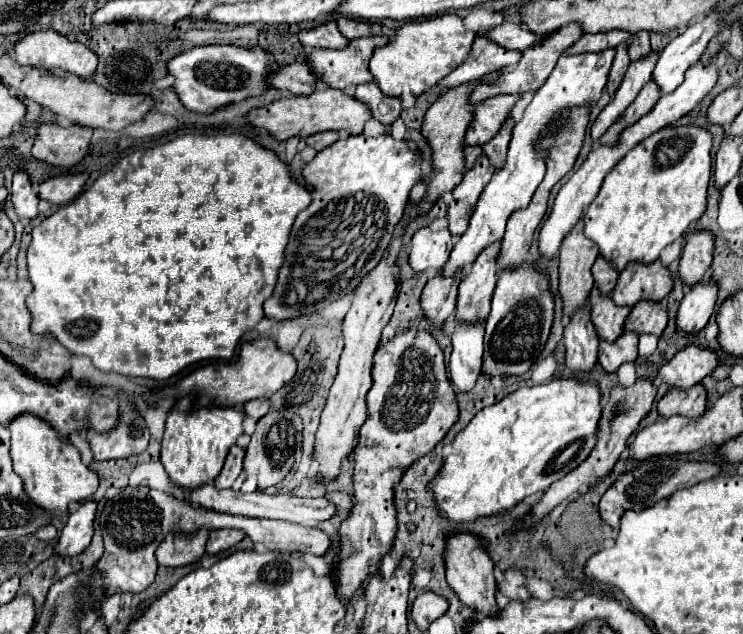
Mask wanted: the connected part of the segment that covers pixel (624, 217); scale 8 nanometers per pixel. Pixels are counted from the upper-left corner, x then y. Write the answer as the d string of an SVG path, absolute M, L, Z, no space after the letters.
M668 126L636 144L604 178L604 184L584 214L584 234L596 242L600 254L624 270L628 262L642 260L650 264L658 260L660 252L680 238L686 228L696 222L706 210L706 190L712 174L712 134L698 126Z

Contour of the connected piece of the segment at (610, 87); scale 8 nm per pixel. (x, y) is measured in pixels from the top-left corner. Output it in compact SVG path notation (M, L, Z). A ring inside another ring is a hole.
M624 42L624 44L620 44L616 48L616 58L614 58L614 64L612 64L612 70L610 70L610 76L608 76L606 90L608 90L610 96L614 96L614 92L622 84L622 78L624 78L624 74L628 70L628 64L630 64L630 58L628 58L628 42Z

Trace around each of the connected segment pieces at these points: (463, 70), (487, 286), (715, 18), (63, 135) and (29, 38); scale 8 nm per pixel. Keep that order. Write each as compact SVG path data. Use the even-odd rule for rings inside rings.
M478 36L472 42L468 58L440 82L440 88L450 90L462 84L478 82L490 72L512 68L518 60L520 60L520 52L508 52L506 48L496 48L492 40L488 40L486 36Z
M500 242L490 244L480 252L474 260L470 272L460 282L458 304L456 304L456 320L458 322L476 322L484 320L490 312L490 300L496 286L498 266L496 258L500 254Z
M708 14L702 22L694 22L684 34L678 34L658 58L652 72L652 82L656 82L660 94L674 92L684 82L684 72L700 60L708 40L722 28L718 14Z
M42 124L32 146L32 156L54 166L70 168L86 156L90 136L92 128L86 126L72 124L62 128L58 124Z
M40 30L40 32L30 32L30 34L24 34L16 46L16 60L22 64L22 66L34 66L34 68L64 68L80 78L90 78L98 66L98 58L96 54L86 48L84 44L80 44L78 40L70 40L68 36L64 34L58 34L56 30Z

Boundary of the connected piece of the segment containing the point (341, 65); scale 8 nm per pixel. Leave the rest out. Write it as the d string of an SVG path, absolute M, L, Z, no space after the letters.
M364 36L364 38L356 38L350 40L344 48L340 50L328 50L328 48L312 48L306 52L306 64L310 66L310 70L322 80L326 82L330 88L338 88L344 92L350 92L350 88L356 88L358 84L364 82L372 82L372 74L368 70L368 62L372 58L372 52L376 46L386 44L388 36Z

